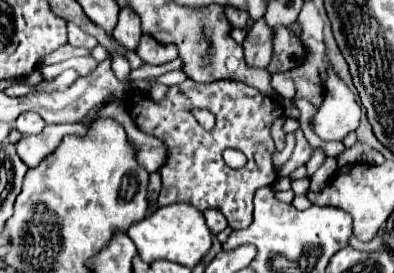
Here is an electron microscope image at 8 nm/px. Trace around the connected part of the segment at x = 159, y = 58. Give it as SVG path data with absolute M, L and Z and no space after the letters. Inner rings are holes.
M143 34L141 40L139 40L139 46L137 46L137 54L147 64L163 64L163 62L169 62L169 60L177 58L179 52L177 52L175 44L169 44L169 52L167 52L167 48L161 46L155 38Z

